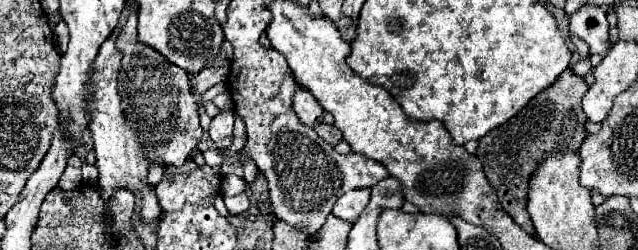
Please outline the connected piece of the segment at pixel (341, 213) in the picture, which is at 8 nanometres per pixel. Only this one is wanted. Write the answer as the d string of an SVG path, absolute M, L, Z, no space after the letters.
M367 188L347 192L347 196L341 196L337 200L337 204L333 208L333 214L343 218L343 220L355 222L359 218L359 214L365 210L365 206L369 204L369 198L371 198L371 190L367 190Z

